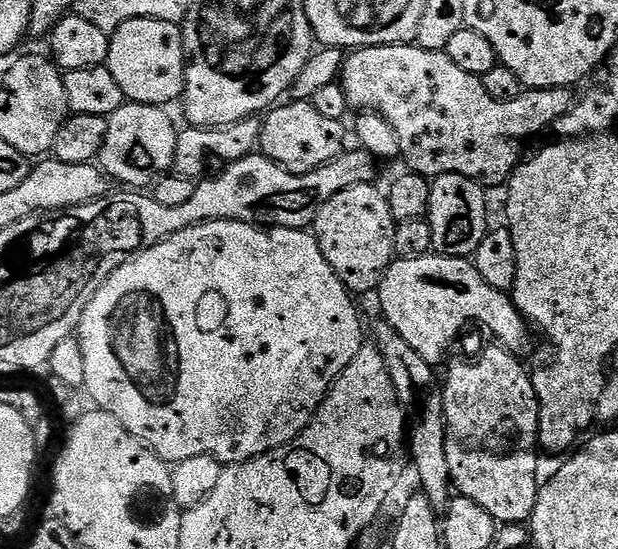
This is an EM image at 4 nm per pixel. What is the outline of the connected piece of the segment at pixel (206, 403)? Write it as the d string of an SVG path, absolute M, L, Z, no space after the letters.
M207 221L201 225L178 231L166 240L159 241L156 245L149 245L141 249L136 256L130 258L126 263L122 263L122 267L118 267L118 271L110 274L106 283L102 283L102 287L98 287L98 291L92 296L86 311L82 315L78 330L78 336L82 343L82 355L86 358L84 389L86 393L92 396L91 404L95 408L114 415L114 419L118 419L118 423L122 423L122 427L126 427L126 431L130 431L130 435L134 435L139 441L144 442L153 453L157 453L166 463L194 459L194 455L206 455L207 457L215 457L221 466L237 465L243 461L261 457L263 453L269 453L283 445L288 445L311 423L312 417L318 412L320 404L324 402L324 396L332 390L332 384L340 378L342 371L346 371L346 367L350 367L350 359L354 359L354 355L358 355L360 346L365 344L366 329L364 333L363 327L360 326L360 313L356 310L356 305L352 301L355 301L353 294L348 292L348 289L342 283L342 279L338 279L338 275L332 270L330 263L326 263L326 255L322 255L316 238L311 232L303 229L278 229L275 227L267 229L246 221Z

